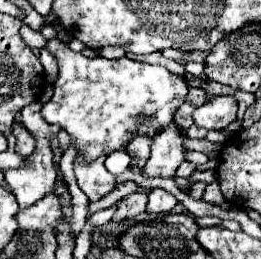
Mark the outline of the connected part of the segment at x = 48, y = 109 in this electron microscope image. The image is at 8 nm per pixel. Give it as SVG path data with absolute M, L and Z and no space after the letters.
M57 38L47 42L47 50L53 52L59 62L59 78L55 82L55 94L43 106L41 114L49 124L59 124L63 130L69 132L71 140L79 146L79 158L91 160L103 152L109 154L113 150L119 150L121 146L129 144L129 140L137 134L153 136L155 132L161 132L173 122L173 112L183 104L183 98L187 94L187 82L183 78L173 76L163 66L151 66L129 58L85 58L81 52L73 52L65 42Z

